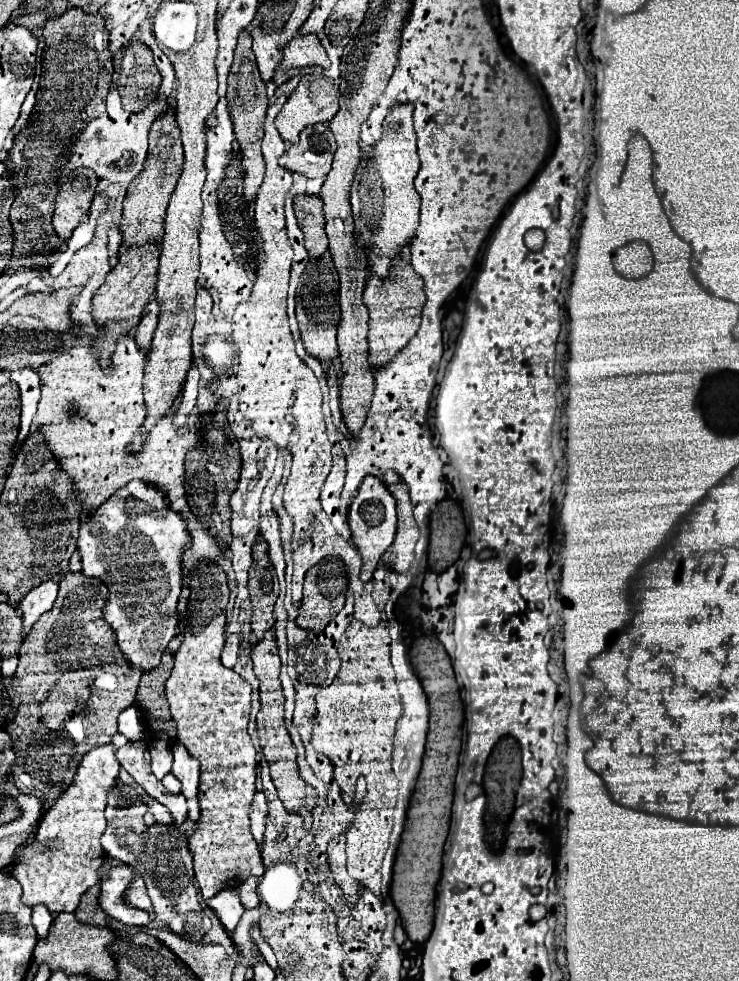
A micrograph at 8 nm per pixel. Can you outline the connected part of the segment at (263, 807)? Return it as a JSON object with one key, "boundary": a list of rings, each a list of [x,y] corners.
{"boundary":[[[256,792],[254,802],[252,802],[252,810],[250,810],[250,820],[252,820],[252,834],[254,834],[254,840],[256,840],[258,848],[262,848],[262,844],[264,844],[266,816],[268,816],[266,798],[264,798],[262,792]]]}

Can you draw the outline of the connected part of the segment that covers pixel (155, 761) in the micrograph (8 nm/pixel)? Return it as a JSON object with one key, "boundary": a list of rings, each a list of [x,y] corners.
{"boundary":[[[162,736],[150,744],[152,754],[152,772],[160,780],[164,778],[172,768],[172,750],[170,750],[170,738]]]}

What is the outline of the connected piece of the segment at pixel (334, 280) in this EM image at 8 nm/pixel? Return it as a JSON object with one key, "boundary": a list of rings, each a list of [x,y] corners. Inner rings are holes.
{"boundary":[[[322,254],[320,258],[308,260],[308,266],[302,272],[296,290],[296,318],[304,350],[310,356],[318,358],[322,364],[332,364],[338,358],[336,330],[340,322],[340,308],[338,308],[338,274],[330,254]]]}

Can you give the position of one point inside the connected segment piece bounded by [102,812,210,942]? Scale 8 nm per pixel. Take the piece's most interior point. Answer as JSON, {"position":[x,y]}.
{"position":[160,854]}

